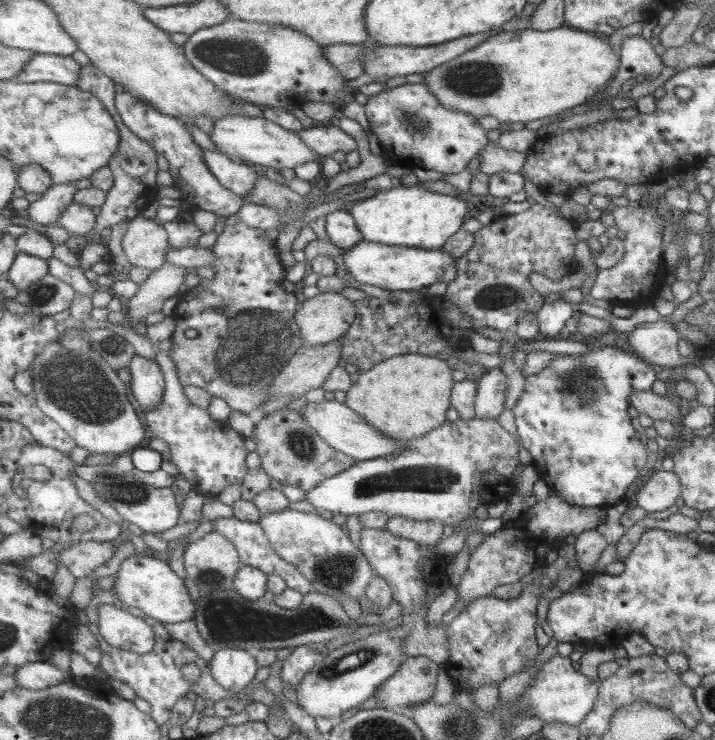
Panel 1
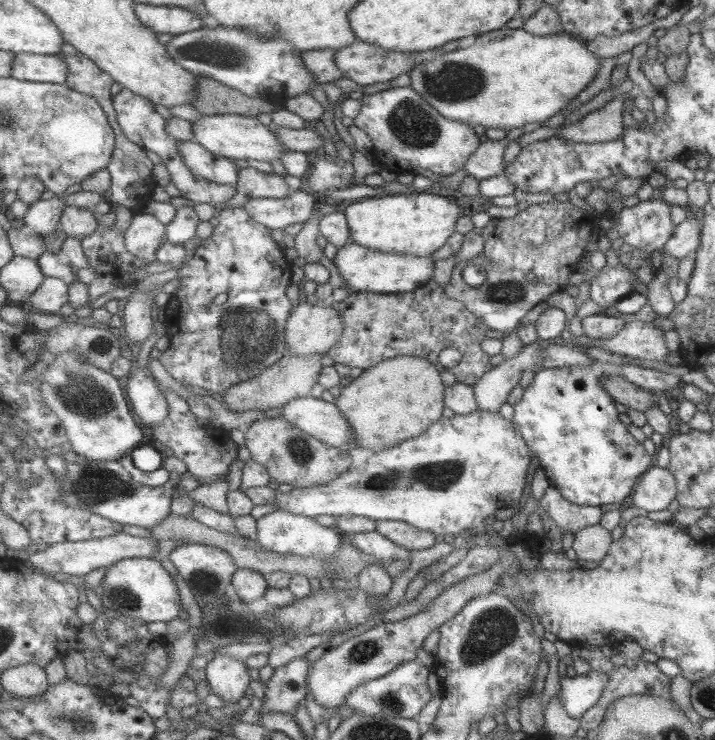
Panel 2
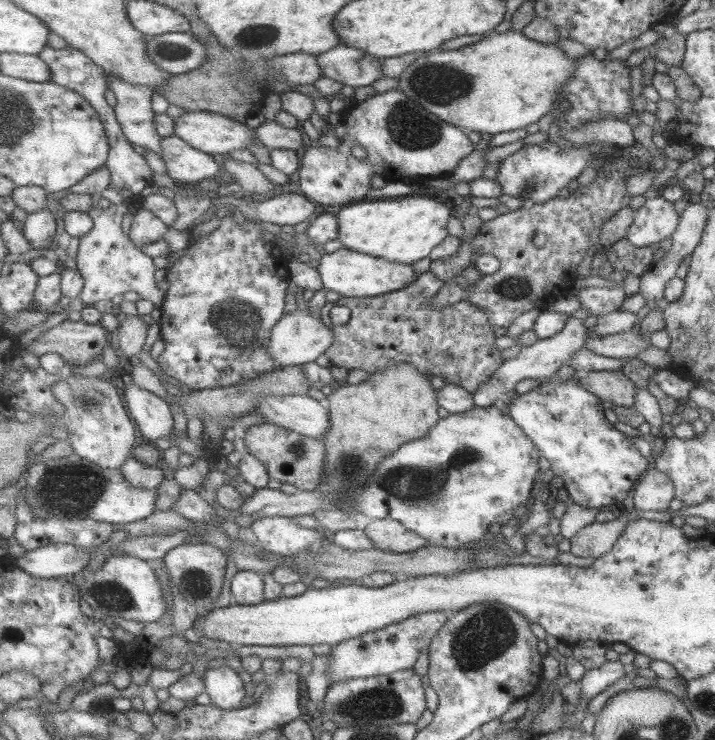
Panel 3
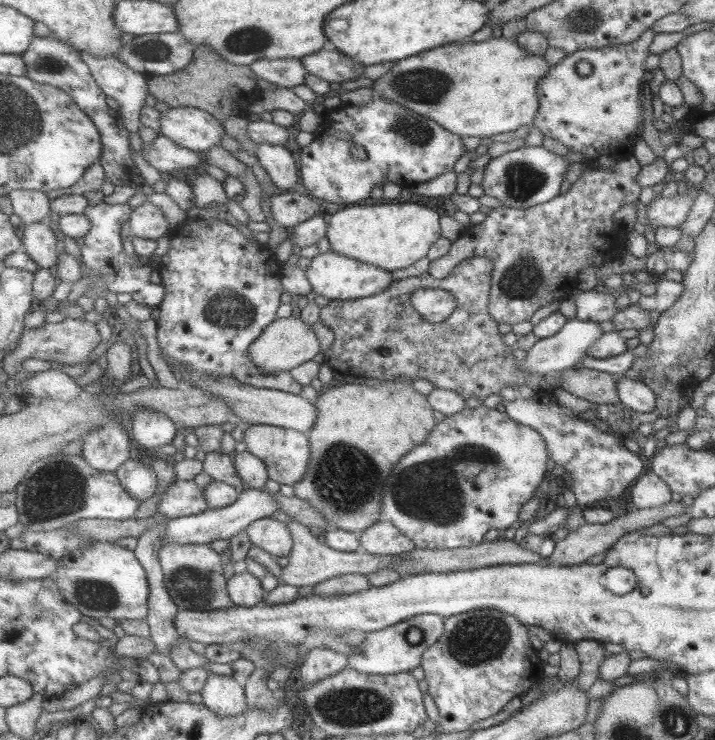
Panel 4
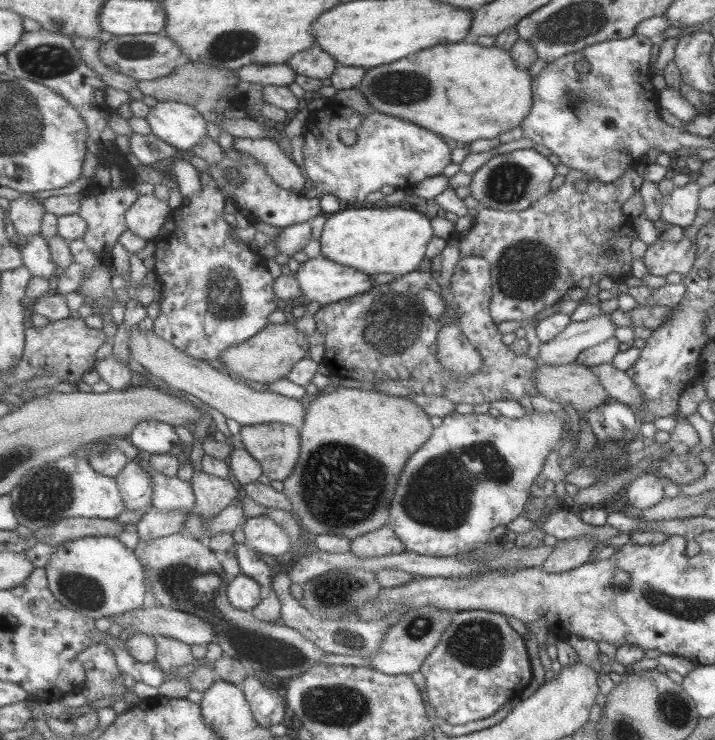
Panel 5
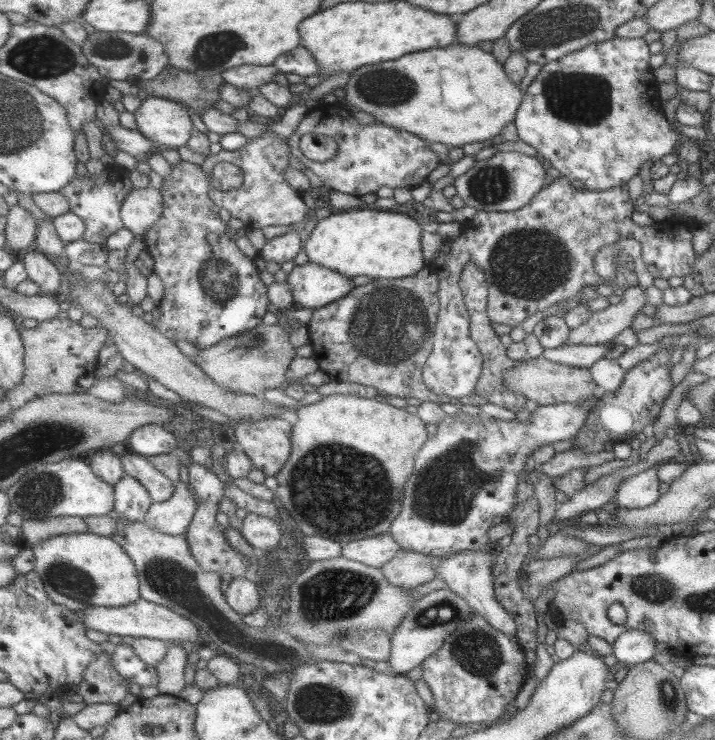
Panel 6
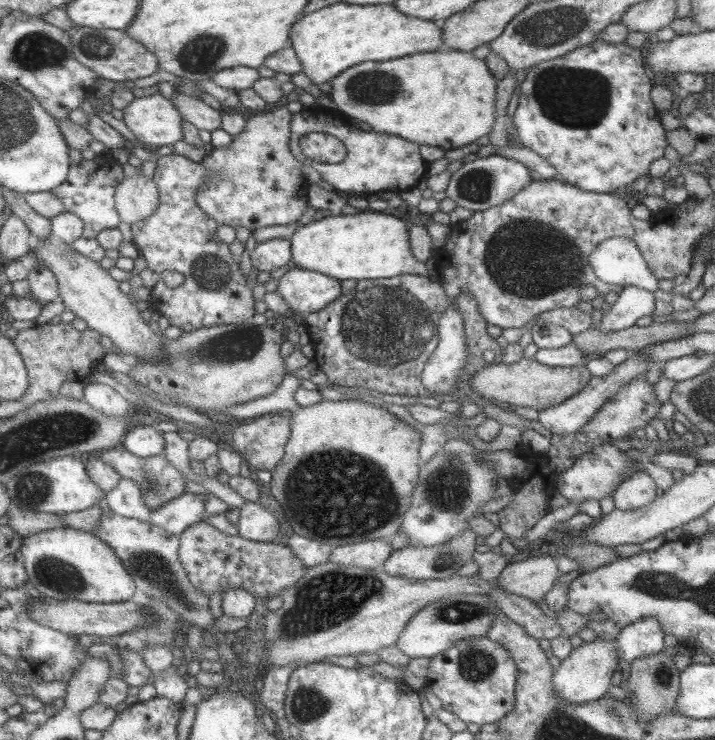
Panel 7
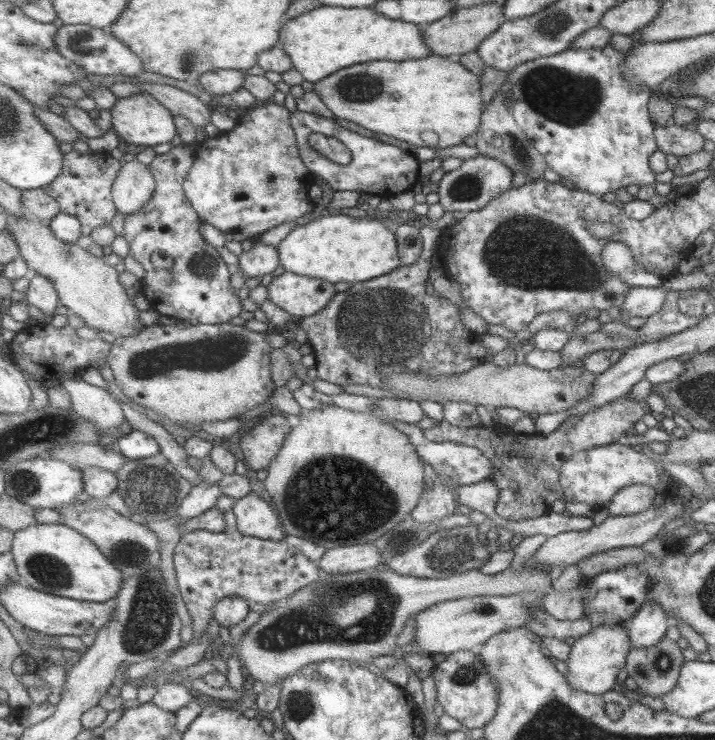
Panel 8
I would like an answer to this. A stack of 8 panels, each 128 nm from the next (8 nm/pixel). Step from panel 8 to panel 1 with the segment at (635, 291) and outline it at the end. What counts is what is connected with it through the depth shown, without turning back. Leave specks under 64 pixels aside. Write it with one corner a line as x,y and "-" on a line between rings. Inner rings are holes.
501,368
489,370
478,381
479,392
475,404
476,417
481,420
497,420
505,410
507,400
507,384
509,378

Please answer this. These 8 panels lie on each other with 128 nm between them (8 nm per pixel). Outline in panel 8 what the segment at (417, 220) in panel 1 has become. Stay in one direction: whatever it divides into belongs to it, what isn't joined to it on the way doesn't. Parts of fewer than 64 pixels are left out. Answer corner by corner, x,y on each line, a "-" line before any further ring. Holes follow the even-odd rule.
343,212
296,226
277,246
284,270
329,282
364,283
403,266
395,228
383,219
355,218

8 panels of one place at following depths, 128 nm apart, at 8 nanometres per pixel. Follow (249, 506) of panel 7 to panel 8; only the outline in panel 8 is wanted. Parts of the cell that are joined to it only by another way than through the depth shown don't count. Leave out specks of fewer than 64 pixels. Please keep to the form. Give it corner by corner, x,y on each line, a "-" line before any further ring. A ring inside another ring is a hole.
255,492
236,500
232,510
237,518
236,529
245,536
281,541
289,535
271,502

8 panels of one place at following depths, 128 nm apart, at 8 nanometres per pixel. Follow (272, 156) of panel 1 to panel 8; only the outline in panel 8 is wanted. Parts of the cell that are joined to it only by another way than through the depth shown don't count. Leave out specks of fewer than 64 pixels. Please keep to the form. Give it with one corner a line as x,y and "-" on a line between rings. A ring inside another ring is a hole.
141,92
120,98
110,108
110,114
112,130
116,131
129,149
157,146
163,142
171,142
178,135
175,114
151,94

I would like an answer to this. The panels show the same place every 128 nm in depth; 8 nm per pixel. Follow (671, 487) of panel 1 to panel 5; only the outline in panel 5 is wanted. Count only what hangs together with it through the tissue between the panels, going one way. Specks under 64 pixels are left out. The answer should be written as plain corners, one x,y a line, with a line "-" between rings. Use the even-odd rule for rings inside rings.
643,473
626,487
628,503
639,512
649,508
664,497
664,485
665,481
662,478

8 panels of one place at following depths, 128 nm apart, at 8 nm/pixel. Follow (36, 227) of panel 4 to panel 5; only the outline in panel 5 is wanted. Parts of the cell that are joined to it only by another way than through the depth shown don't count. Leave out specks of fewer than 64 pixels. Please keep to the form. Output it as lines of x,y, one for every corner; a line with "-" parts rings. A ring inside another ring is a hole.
46,233
31,236
22,249
22,255
24,265
31,269
34,277
51,278
53,274
61,272
51,252

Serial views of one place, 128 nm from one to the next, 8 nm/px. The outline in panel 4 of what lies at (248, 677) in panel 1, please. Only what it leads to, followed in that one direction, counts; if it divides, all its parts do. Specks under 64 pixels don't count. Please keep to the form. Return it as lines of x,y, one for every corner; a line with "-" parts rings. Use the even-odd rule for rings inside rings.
210,673
201,693
203,702
221,718
239,716
247,710
247,696
239,678

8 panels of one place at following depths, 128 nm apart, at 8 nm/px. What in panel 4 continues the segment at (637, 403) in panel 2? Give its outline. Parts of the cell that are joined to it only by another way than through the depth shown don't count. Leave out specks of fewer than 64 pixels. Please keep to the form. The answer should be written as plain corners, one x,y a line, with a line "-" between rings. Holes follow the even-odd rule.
587,368
568,369
558,374
559,389
596,405
618,405
615,377

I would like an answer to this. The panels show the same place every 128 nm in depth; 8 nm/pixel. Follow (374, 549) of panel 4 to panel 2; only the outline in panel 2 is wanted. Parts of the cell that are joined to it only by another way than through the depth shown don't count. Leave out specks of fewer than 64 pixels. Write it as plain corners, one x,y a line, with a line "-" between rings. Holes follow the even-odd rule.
377,521
377,532
393,540
395,544
409,550
425,550
437,544
437,535
434,532
417,528
413,524
403,521

